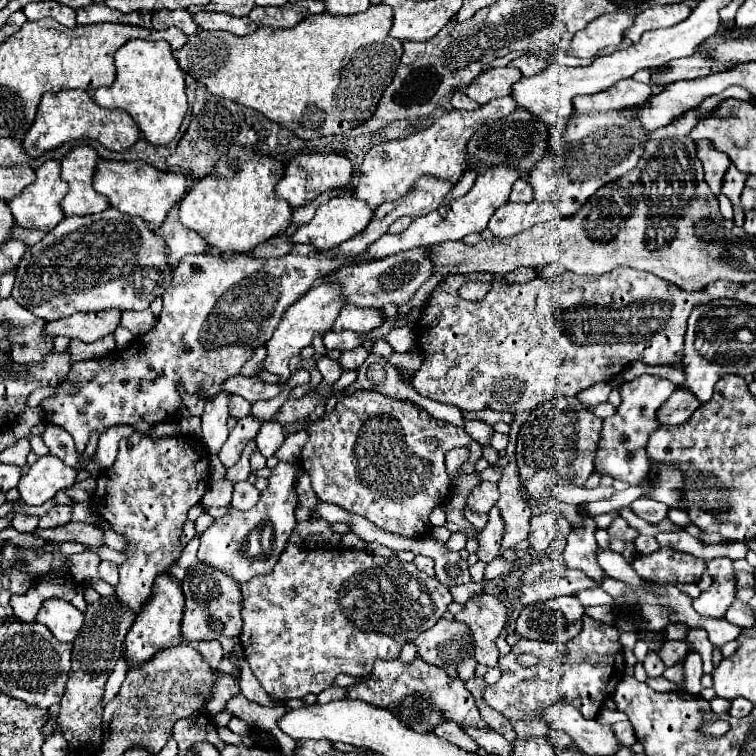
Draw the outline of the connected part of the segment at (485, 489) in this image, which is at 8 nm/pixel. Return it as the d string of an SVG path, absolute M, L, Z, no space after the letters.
M481 481L467 497L467 507L473 509L475 513L487 513L497 503L497 499L499 499L497 485Z

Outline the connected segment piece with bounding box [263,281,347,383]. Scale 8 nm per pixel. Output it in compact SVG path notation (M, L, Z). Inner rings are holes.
M323 281L321 285L313 287L303 299L299 299L299 303L293 303L285 313L283 313L283 319L279 323L279 327L275 329L273 337L265 343L267 347L267 359L263 363L263 367L269 371L269 373L275 373L281 377L281 383L285 383L289 377L291 377L291 369L289 369L289 361L299 355L299 351L307 345L311 345L311 339L315 335L325 335L333 321L337 319L341 307L345 305L347 301L343 299L343 293L341 293L341 287L339 283L327 283Z

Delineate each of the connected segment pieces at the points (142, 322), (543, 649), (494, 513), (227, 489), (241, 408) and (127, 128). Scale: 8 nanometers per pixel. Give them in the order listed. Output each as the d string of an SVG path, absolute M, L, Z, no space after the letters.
M121 311L121 327L129 329L133 335L143 335L155 325L155 315L147 311Z
M583 615L581 633L567 645L519 639L511 653L499 659L499 669L503 671L501 679L495 685L485 687L483 699L507 719L535 721L535 711L545 711L553 703L573 705L587 719L595 719L605 699L613 695L617 683L623 679L625 659L619 631L613 625Z
M493 507L489 513L489 523L485 525L485 529L479 533L479 559L485 563L491 563L501 547L501 537L503 537L503 517L499 515L499 507Z
M228 480L212 481L202 498L202 506L204 508L230 506L233 489L234 485Z
M233 395L233 397L229 399L229 415L235 417L235 419L247 417L247 415L249 415L249 407L251 407L251 403L249 403L247 399L239 397L239 395Z
M63 89L61 93L45 93L41 97L37 117L31 129L23 137L23 151L29 157L41 157L45 151L53 151L73 139L95 139L111 151L125 151L139 139L139 129L135 121L119 109L101 109L87 91L83 89Z

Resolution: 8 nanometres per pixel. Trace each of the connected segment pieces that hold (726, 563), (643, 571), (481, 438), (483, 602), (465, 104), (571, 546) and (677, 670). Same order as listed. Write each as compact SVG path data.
M727 557L707 561L707 569L713 575L713 585L693 599L693 607L703 617L721 619L735 597L735 569Z
M661 547L659 551L649 555L637 553L631 565L641 579L663 583L693 583L701 579L701 573L705 569L705 561L693 557L691 553L675 551L671 547Z
M471 419L471 421L465 421L465 431L481 447L489 447L489 441L491 441L491 435L493 435L493 425L479 421L479 419Z
M481 591L469 597L467 603L463 603L463 611L455 615L457 621L463 621L471 627L473 639L475 639L475 657L479 663L487 667L495 667L499 653L495 647L495 639L499 637L505 619L507 619L507 607L497 597Z
M453 93L453 97L451 97L451 105L455 107L455 109L475 109L475 107L479 107L479 103L475 103L473 99L469 99L467 95L463 95L463 93Z
M585 515L585 521L581 527L569 533L566 547L563 551L563 559L570 568L583 571L588 577L591 577L597 585L601 585L601 573L603 570L597 562L597 542L593 533L597 525L591 517Z
M683 663L665 669L663 677L669 679L669 681L673 681L673 683L677 683L677 687L683 689L683 683L681 683L681 681L683 681Z

